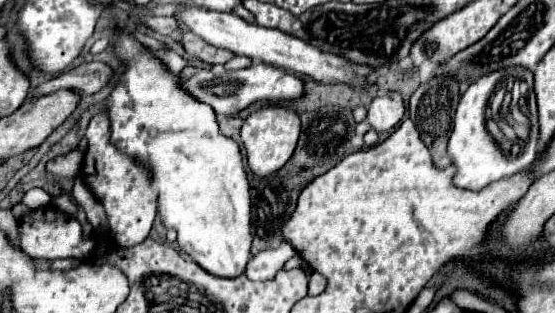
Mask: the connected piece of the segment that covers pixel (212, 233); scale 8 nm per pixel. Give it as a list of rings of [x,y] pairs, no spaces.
[[[117,31],[117,39],[113,39],[113,43],[121,63],[127,65],[127,69],[109,95],[107,113],[111,119],[111,143],[151,169],[153,185],[159,191],[161,221],[167,229],[177,231],[177,243],[181,251],[185,251],[211,275],[225,279],[243,275],[251,257],[251,201],[239,145],[219,133],[215,111],[209,105],[193,101],[193,97],[179,85],[181,77],[167,71],[167,67],[157,57],[153,57],[131,33]]]

